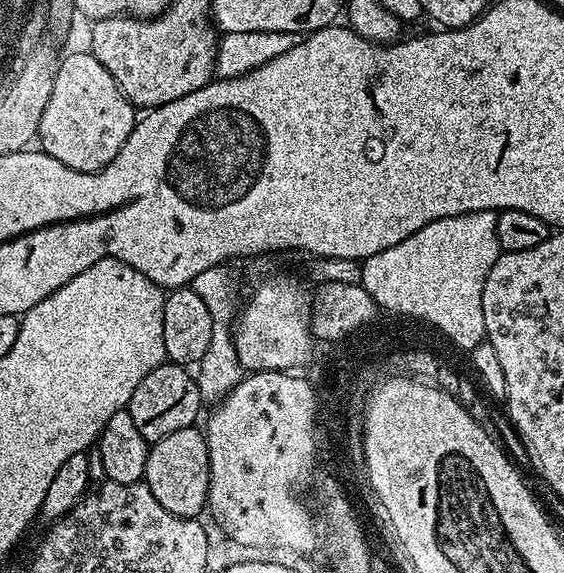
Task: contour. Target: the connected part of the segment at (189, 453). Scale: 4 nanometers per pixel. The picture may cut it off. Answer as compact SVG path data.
M198 426L177 429L177 433L169 433L169 437L161 437L161 441L150 444L147 452L147 464L143 479L147 488L157 497L157 502L169 513L177 517L194 519L204 514L209 493L209 453L207 437Z

